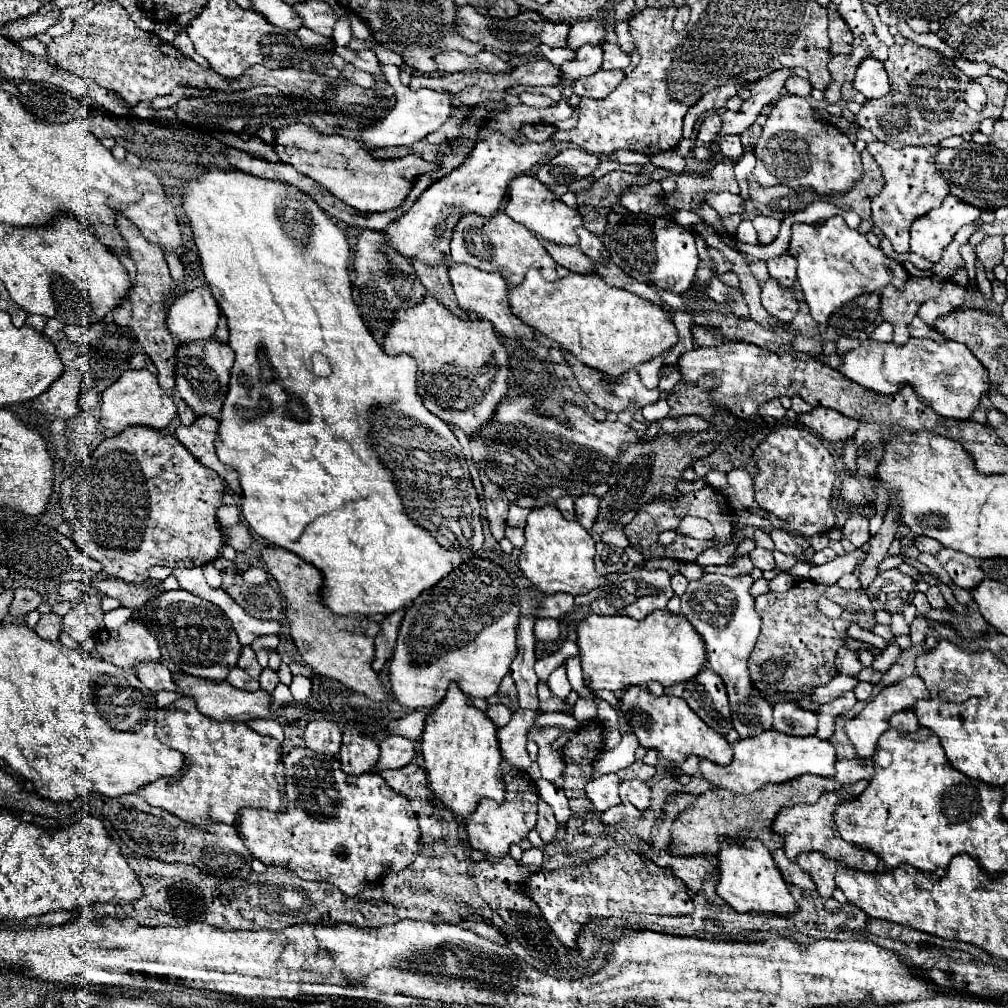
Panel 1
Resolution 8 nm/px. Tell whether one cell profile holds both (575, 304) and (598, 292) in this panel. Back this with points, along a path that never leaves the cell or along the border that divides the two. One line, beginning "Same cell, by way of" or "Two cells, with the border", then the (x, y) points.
Same cell, by way of (581, 297)

